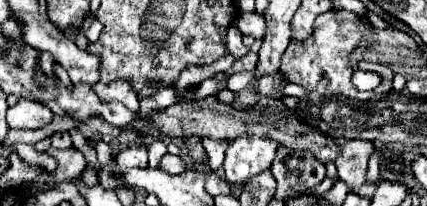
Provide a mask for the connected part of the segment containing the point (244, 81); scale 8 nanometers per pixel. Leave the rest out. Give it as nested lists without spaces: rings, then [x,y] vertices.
[[[237,72],[237,74],[231,74],[231,76],[229,76],[225,88],[231,90],[231,92],[237,92],[237,90],[245,88],[251,80],[253,80],[253,72]]]

